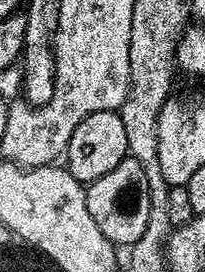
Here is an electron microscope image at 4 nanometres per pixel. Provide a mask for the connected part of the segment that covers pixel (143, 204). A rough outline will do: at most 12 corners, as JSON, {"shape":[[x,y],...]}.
{"shape":[[125,156],[85,188],[95,226],[115,246],[143,238],[147,174]]}

